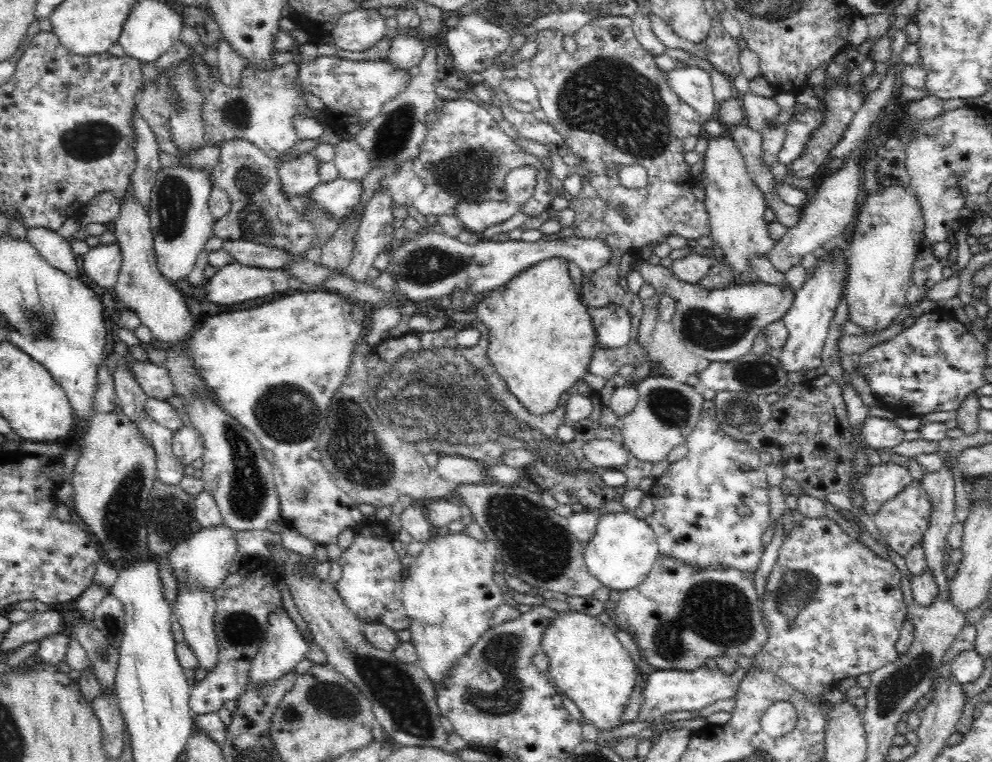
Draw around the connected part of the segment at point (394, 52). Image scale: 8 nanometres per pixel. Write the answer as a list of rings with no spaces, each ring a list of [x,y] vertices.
[[[406,30],[405,33],[390,36],[390,47],[387,59],[398,69],[413,69],[422,61],[424,44],[415,33]]]

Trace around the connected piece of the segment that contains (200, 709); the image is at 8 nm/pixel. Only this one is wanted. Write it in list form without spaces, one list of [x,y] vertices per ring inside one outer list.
[[[238,570],[229,574],[213,590],[217,611],[213,627],[218,643],[218,660],[206,677],[191,687],[189,705],[194,715],[217,712],[226,700],[235,700],[250,685],[252,659],[258,654],[268,630],[268,614],[283,604],[274,580],[252,578],[252,574]]]

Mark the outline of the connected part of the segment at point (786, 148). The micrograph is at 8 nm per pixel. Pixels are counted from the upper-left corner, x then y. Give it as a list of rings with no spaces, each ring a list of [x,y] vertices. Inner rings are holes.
[[[820,114],[804,116],[802,120],[788,120],[784,125],[784,142],[778,161],[789,166],[793,160],[796,160],[802,154],[810,132],[816,130],[818,126],[820,126]]]

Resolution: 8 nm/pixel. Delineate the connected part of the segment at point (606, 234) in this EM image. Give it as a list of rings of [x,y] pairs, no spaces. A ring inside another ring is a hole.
[[[610,14],[594,18],[573,34],[574,50],[567,50],[562,42],[566,37],[561,31],[544,29],[537,32],[535,42],[537,52],[530,60],[517,62],[514,71],[517,76],[529,80],[538,89],[538,102],[549,120],[549,125],[557,130],[570,147],[571,154],[584,160],[582,168],[588,170],[589,182],[583,182],[579,195],[569,202],[575,212],[573,220],[574,236],[603,240],[612,250],[612,260],[608,266],[594,272],[590,278],[582,280],[582,301],[592,310],[599,307],[619,306],[631,319],[630,341],[620,348],[595,348],[587,366],[587,372],[606,380],[618,374],[621,366],[629,364],[635,368],[644,362],[653,362],[649,347],[639,344],[639,329],[643,316],[643,304],[638,295],[625,291],[619,286],[620,259],[625,254],[638,252],[642,246],[664,241],[670,234],[684,238],[700,239],[710,234],[709,214],[705,203],[694,198],[691,188],[695,185],[690,174],[691,166],[684,161],[683,139],[686,136],[704,134],[704,120],[672,90],[667,81],[667,71],[655,64],[655,56],[644,49],[632,30],[632,19],[627,16]],[[640,164],[647,171],[649,183],[641,189],[627,189],[620,185],[618,172],[624,166]],[[618,204],[626,205],[626,214],[618,213]]]

